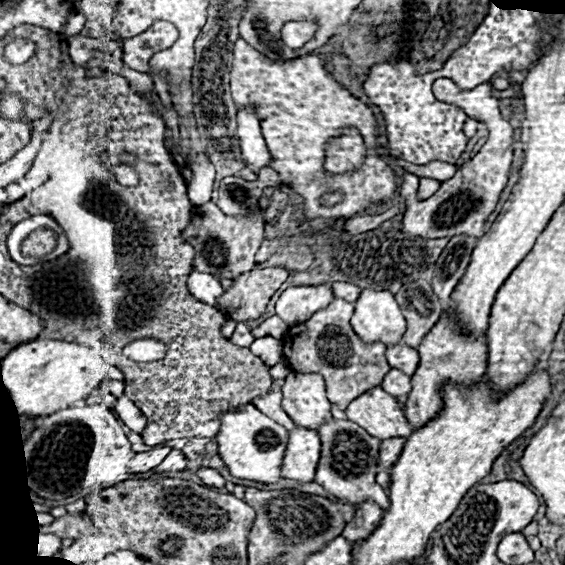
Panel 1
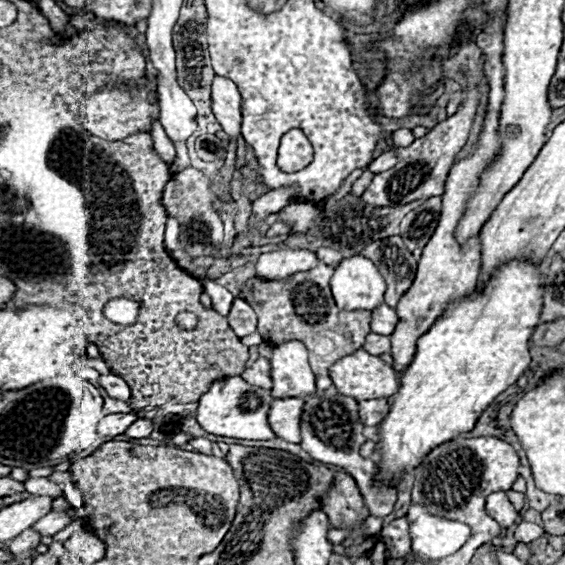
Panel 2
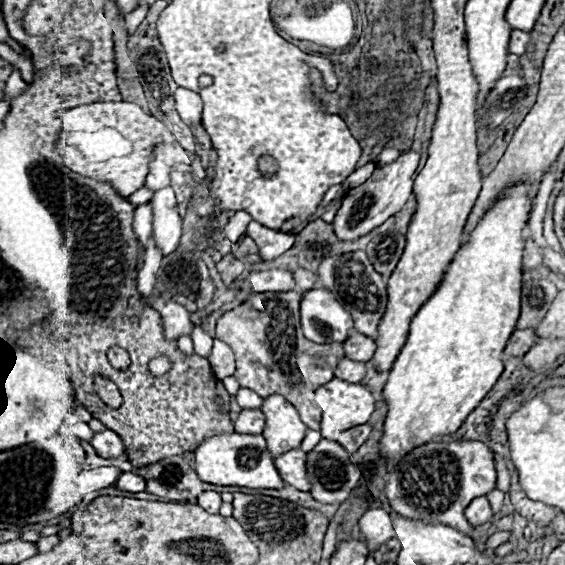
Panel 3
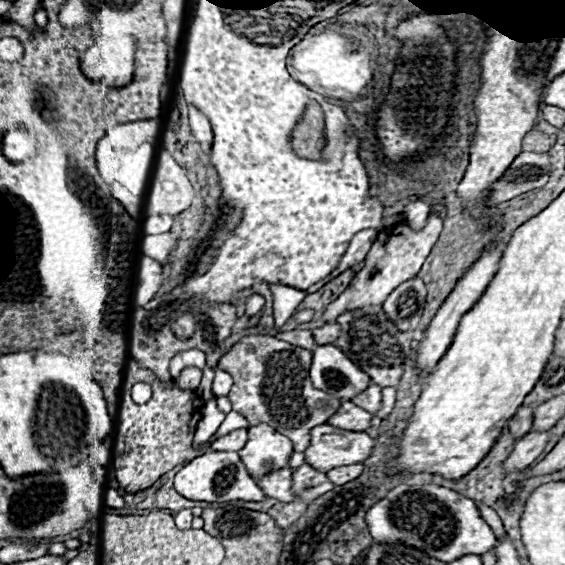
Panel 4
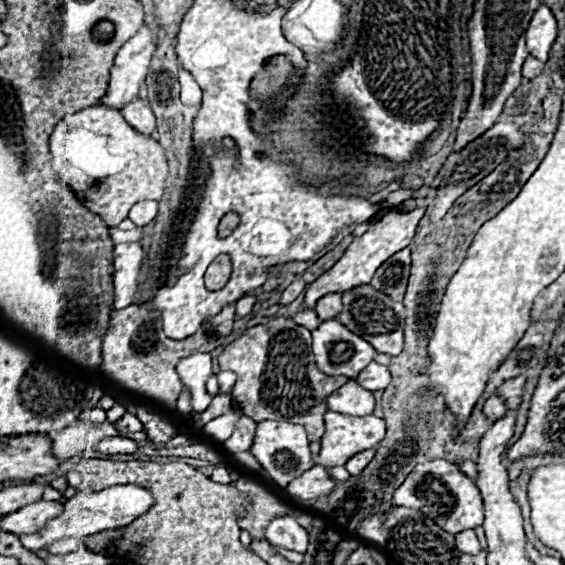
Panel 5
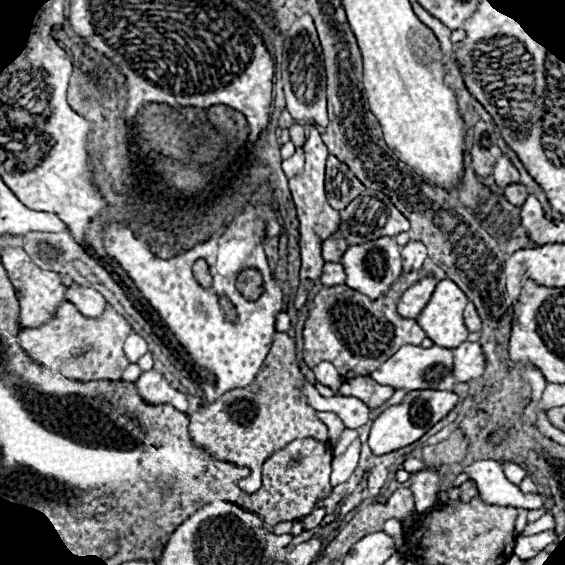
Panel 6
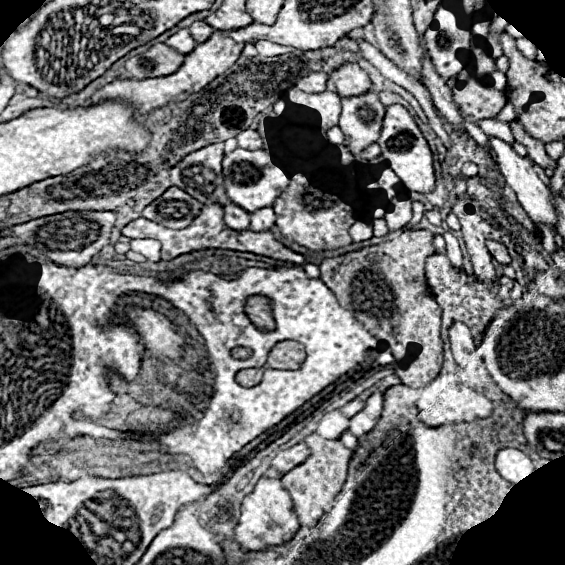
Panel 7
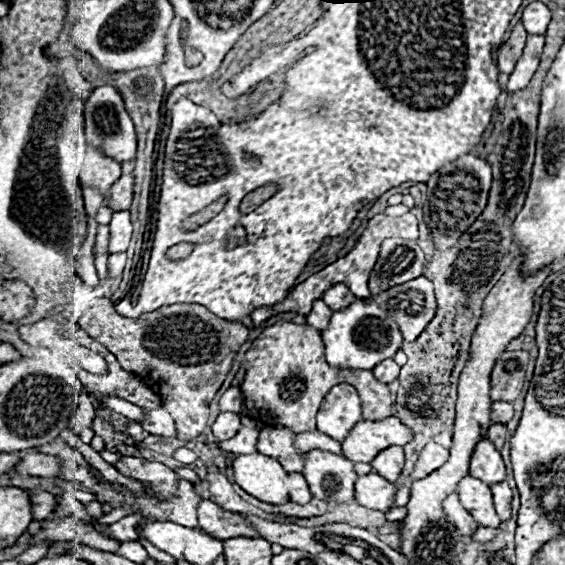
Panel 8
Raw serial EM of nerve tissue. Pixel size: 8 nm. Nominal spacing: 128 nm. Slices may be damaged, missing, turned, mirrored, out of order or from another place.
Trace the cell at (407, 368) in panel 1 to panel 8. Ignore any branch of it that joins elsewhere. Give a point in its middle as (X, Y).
(387, 371)

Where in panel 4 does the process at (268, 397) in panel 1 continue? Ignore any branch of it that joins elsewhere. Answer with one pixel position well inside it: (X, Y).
(235, 441)

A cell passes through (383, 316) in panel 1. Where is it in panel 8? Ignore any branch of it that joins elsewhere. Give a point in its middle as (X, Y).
(356, 339)

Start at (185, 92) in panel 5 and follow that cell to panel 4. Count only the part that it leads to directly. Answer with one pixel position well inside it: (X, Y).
(201, 129)

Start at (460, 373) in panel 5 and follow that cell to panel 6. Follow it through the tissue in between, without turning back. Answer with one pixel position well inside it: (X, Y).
(403, 61)

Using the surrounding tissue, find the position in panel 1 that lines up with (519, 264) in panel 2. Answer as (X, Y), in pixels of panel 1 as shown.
(542, 311)

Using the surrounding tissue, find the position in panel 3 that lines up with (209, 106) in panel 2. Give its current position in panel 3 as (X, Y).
(178, 121)

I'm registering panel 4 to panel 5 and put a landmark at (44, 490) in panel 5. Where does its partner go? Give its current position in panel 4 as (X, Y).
(61, 546)

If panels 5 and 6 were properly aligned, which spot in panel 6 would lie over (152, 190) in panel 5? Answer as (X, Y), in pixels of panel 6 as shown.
(125, 315)

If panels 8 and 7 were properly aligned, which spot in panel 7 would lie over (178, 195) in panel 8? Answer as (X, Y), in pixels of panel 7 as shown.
(279, 412)

